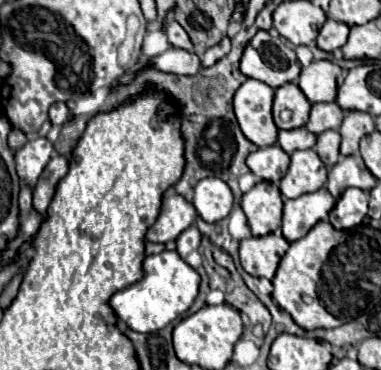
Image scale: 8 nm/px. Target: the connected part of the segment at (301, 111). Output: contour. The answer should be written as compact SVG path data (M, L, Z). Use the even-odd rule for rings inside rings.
M286 83L276 89L276 93L274 93L274 121L276 121L278 129L304 127L308 121L308 113L310 113L310 103L296 83ZM282 109L292 111L292 119L288 123L282 123L278 117Z

